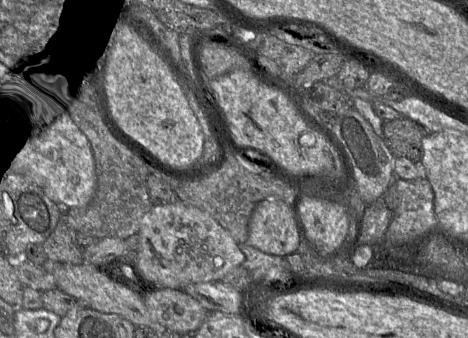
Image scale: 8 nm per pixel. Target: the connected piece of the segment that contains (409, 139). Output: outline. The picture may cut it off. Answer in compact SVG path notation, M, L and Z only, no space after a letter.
M409 118L383 121L383 140L394 157L421 161L422 138L428 133L424 126Z

